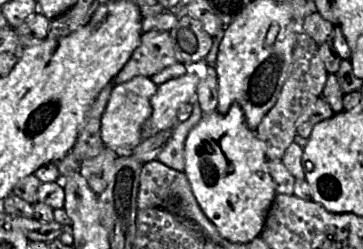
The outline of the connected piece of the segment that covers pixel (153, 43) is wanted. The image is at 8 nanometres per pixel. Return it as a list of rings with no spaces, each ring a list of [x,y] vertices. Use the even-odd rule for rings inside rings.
[[[153,30],[142,33],[140,45],[113,79],[113,86],[127,82],[136,76],[150,78],[177,62],[168,31]]]

